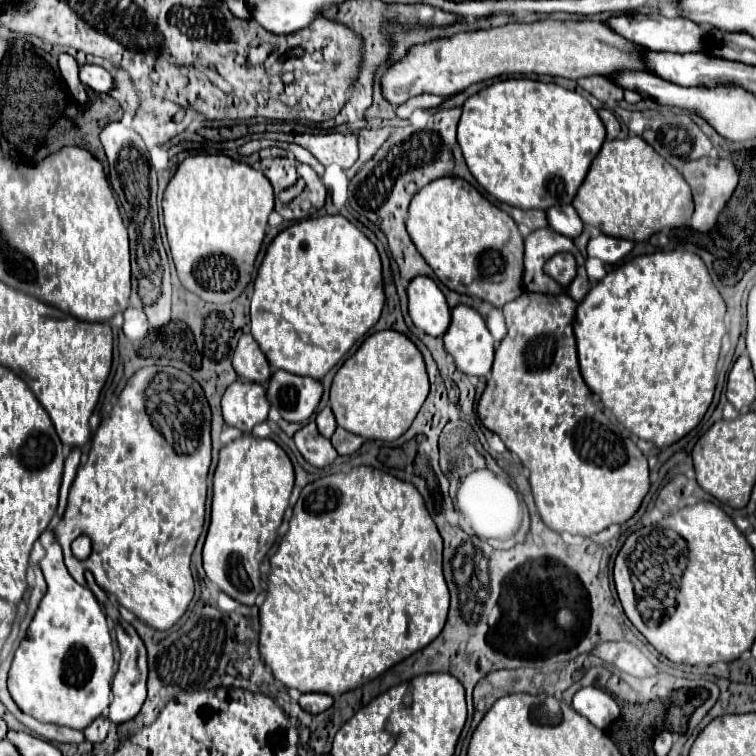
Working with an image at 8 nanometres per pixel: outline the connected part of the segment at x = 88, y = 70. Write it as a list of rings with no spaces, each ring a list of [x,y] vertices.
[[[87,64],[81,68],[79,72],[81,76],[81,82],[91,86],[95,92],[102,93],[111,92],[115,88],[115,78],[111,76],[111,72],[107,72],[105,68],[101,66],[93,66],[93,64]]]

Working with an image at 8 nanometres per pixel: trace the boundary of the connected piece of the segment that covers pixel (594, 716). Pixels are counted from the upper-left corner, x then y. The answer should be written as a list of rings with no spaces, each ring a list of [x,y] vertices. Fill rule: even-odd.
[[[587,686],[575,692],[573,708],[601,730],[619,718],[619,706],[613,696],[595,686]]]

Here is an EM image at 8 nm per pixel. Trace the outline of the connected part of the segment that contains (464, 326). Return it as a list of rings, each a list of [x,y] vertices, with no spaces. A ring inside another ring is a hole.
[[[463,304],[455,306],[451,314],[451,326],[443,336],[447,352],[455,358],[461,372],[487,378],[493,366],[495,342],[483,316]]]

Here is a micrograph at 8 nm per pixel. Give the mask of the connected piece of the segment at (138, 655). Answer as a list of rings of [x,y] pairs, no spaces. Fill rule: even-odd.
[[[115,618],[115,634],[117,634],[117,642],[119,642],[119,650],[121,650],[121,658],[119,658],[119,668],[117,674],[113,678],[113,700],[109,706],[109,720],[115,724],[127,722],[131,718],[135,718],[145,702],[145,684],[147,684],[147,650],[143,640],[139,638],[139,634],[135,632],[135,628],[125,622],[123,618]]]

